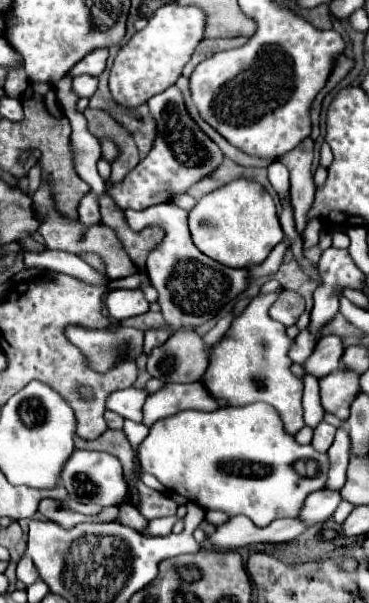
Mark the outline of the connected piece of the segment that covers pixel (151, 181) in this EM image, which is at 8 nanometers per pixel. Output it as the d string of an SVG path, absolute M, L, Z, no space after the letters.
M176 85L154 95L148 101L148 107L150 115L156 119L156 139L152 151L122 183L106 189L120 209L146 209L158 203L168 203L172 195L186 193L194 183L208 177L224 163L222 149L190 117L184 97Z

